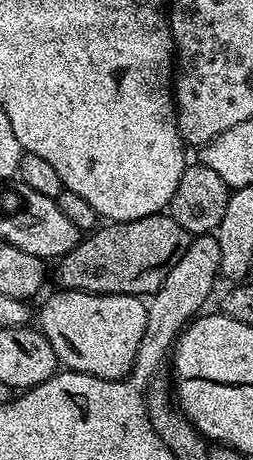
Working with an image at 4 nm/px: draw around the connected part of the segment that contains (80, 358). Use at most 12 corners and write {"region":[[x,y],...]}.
{"region":[[65,288],[37,310],[67,370],[129,378],[147,302]]}

